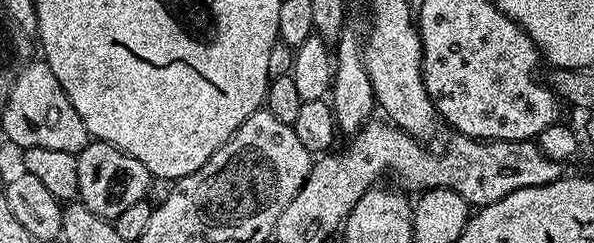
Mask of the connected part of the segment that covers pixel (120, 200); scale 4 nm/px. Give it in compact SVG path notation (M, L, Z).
M93 139L81 152L75 153L78 162L78 200L85 208L104 220L115 222L118 214L123 214L134 202L145 199L147 187L150 186L152 176L138 162L138 158L130 158L113 144Z

